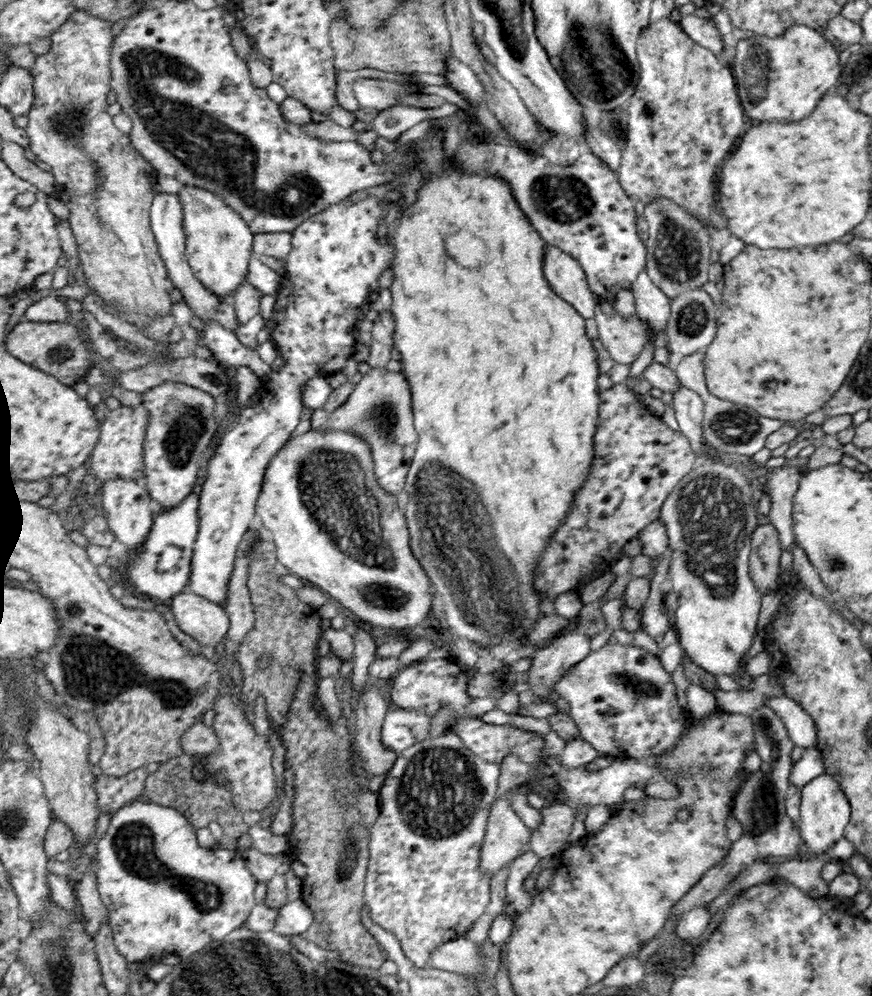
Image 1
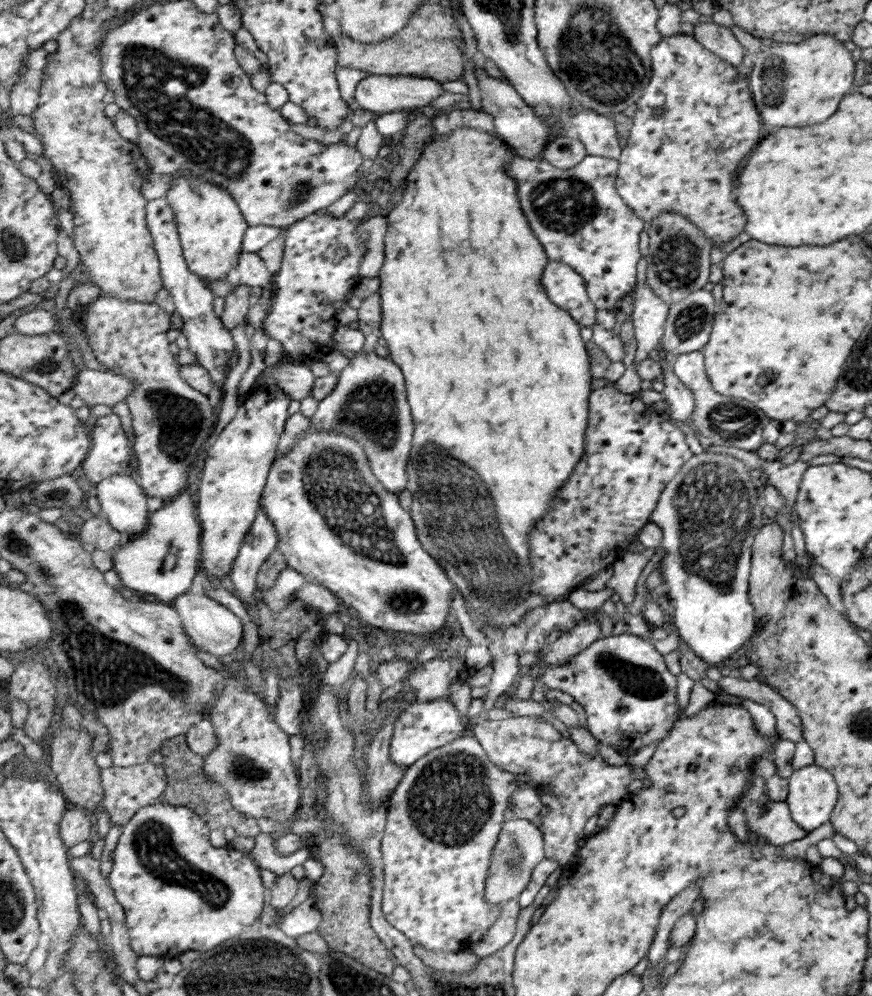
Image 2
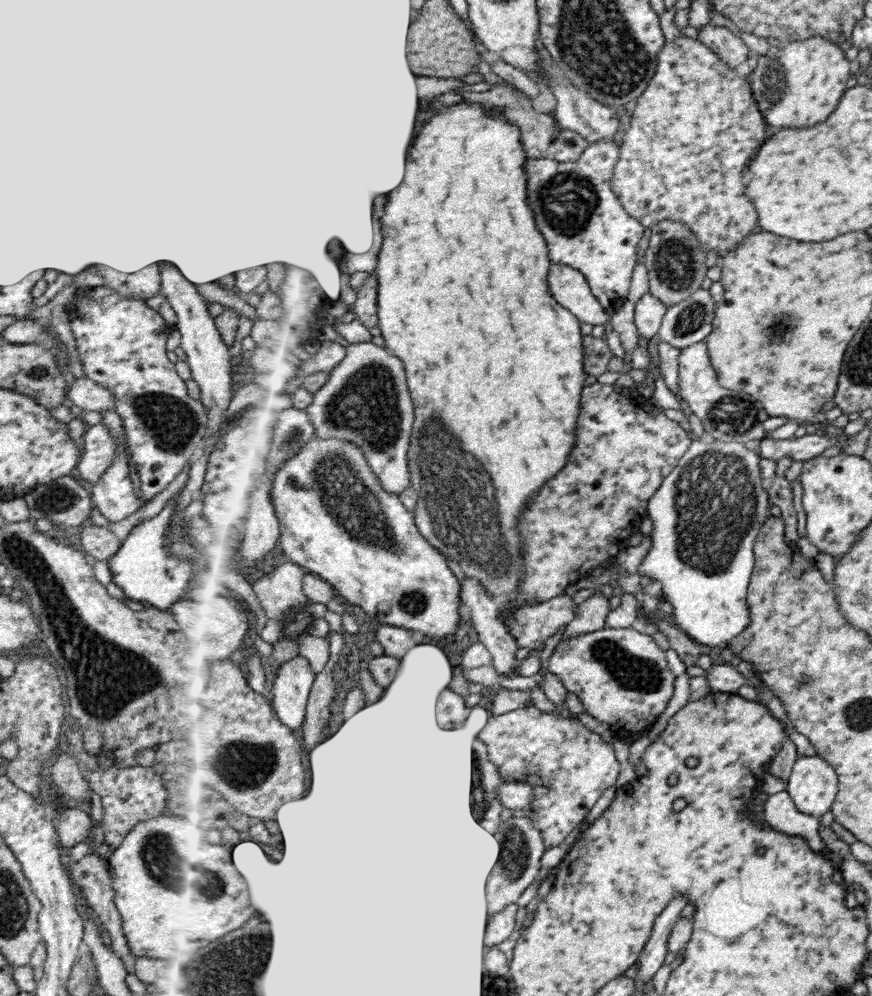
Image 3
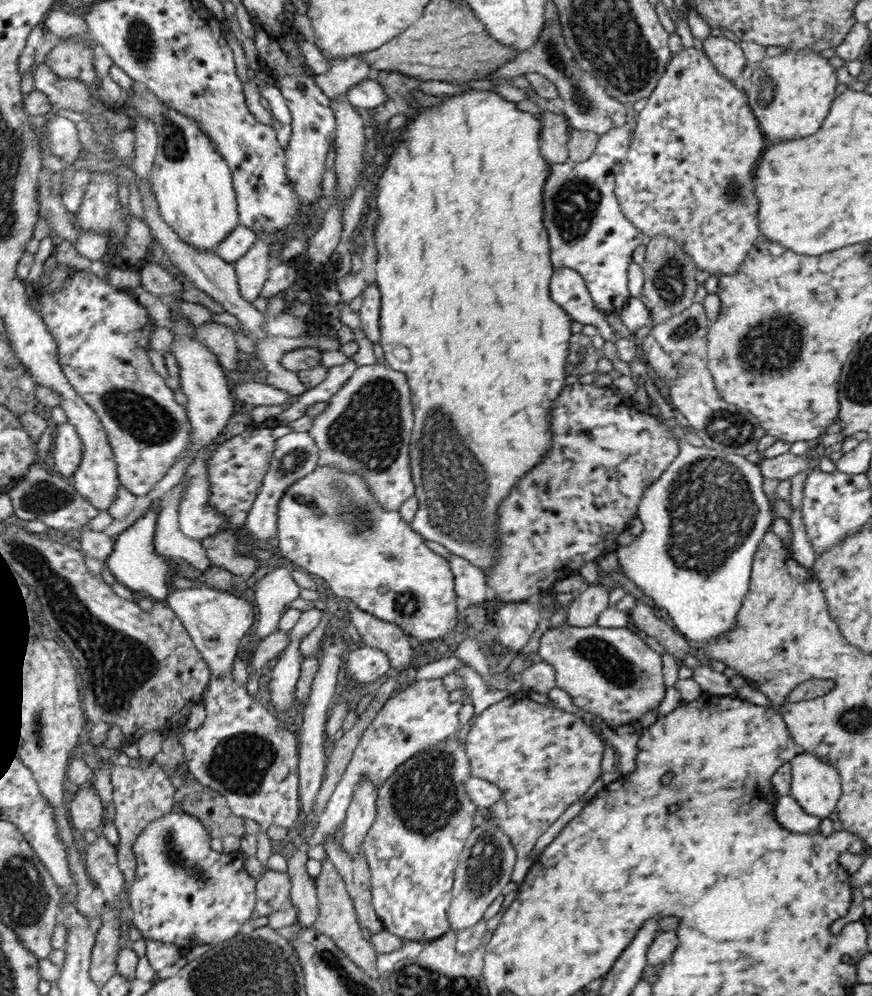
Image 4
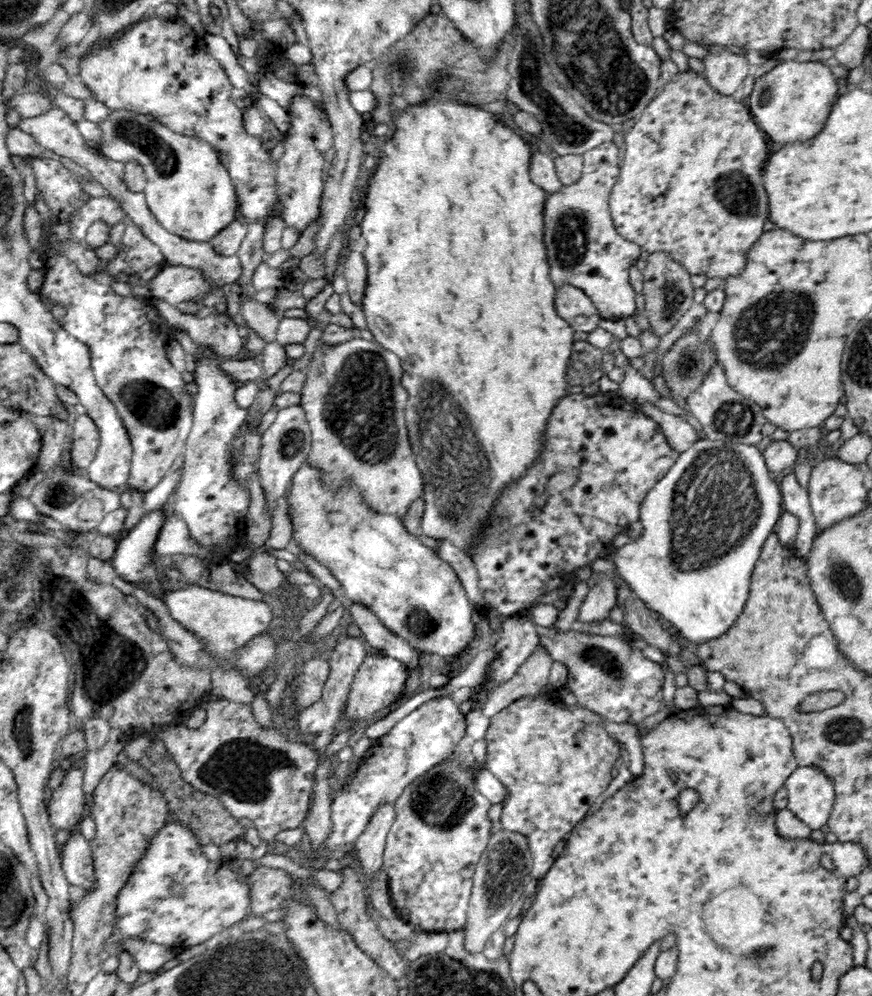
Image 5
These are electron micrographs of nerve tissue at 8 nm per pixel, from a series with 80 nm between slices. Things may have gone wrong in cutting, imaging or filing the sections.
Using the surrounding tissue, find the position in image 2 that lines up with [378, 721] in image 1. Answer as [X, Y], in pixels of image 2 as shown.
[393, 724]

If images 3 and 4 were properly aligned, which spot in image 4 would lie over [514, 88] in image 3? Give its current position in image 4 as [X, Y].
[527, 86]

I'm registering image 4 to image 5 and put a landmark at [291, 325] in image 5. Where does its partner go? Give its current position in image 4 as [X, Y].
[300, 354]

